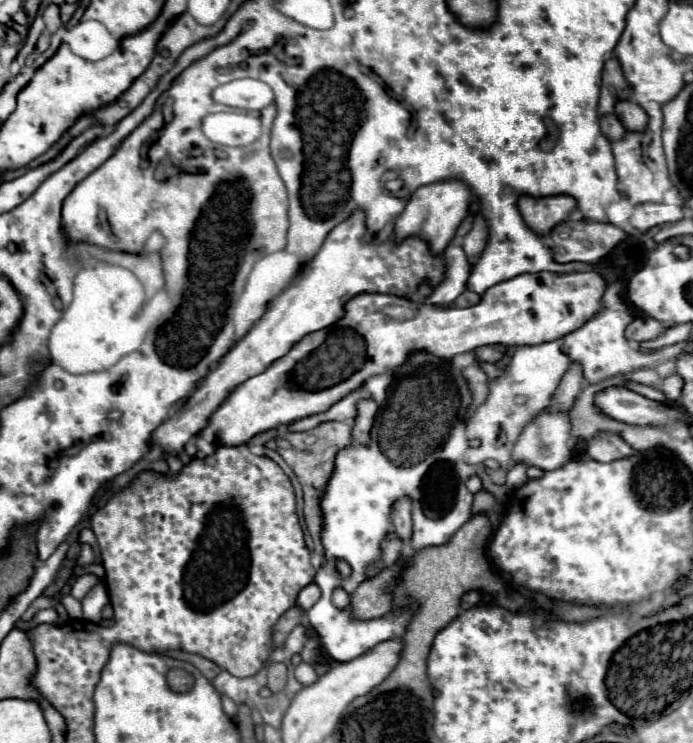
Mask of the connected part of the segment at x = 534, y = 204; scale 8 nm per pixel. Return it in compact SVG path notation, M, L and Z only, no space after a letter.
M566 194L556 196L520 196L518 208L522 212L524 222L536 232L536 234L548 234L558 222L564 222L570 214L570 210L576 206L576 200Z

